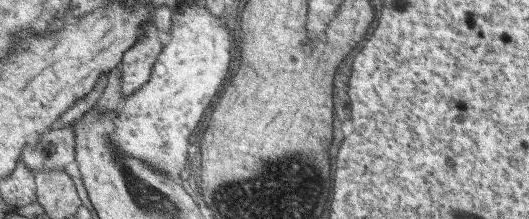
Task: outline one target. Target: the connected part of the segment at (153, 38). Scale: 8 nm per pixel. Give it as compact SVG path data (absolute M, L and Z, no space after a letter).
M152 20L143 25L142 32L135 43L124 51L121 61L121 93L131 95L151 77L152 67L159 57L162 44L157 36L157 28Z

